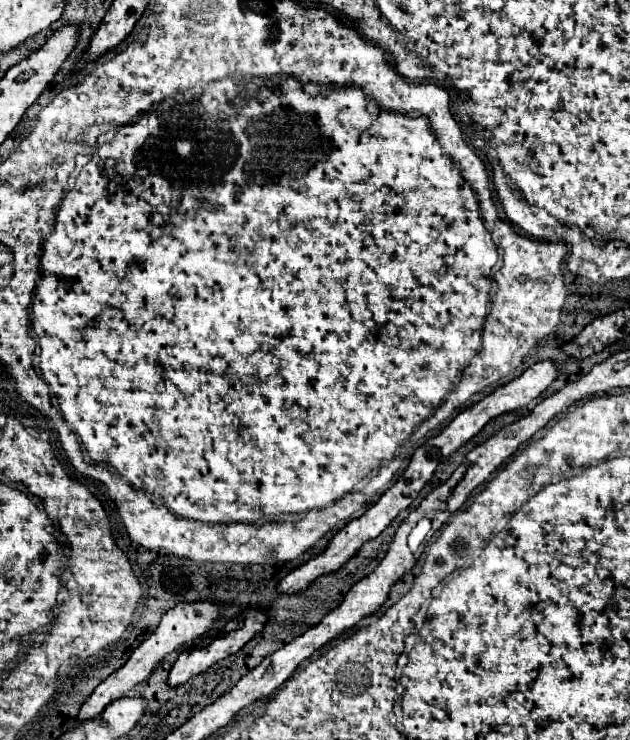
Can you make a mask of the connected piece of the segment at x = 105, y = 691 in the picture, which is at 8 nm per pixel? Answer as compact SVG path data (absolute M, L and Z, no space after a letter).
M197 601L197 603L179 603L175 605L173 609L169 609L159 627L151 633L151 637L147 641L143 641L135 651L133 655L129 657L129 661L119 669L115 671L111 677L107 677L103 683L97 685L97 689L93 691L93 695L81 705L81 711L79 711L79 721L87 721L89 717L95 717L97 713L101 713L101 709L105 709L105 705L117 697L123 697L123 693L129 693L135 685L139 685L141 681L145 681L153 669L159 665L159 661L163 657L167 657L171 651L175 651L177 647L189 643L189 641L197 641L201 639L209 629L211 625L215 623L215 619L219 617L219 611L221 607L217 607L215 603L211 601Z

